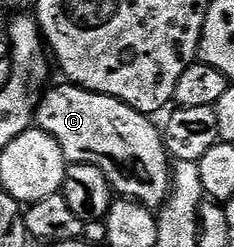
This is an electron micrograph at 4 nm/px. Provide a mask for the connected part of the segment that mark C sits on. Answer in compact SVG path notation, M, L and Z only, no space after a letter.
M74 84L62 85L53 87L43 99L42 97L38 99L34 117L38 129L44 130L49 136L53 136L53 140L57 140L68 163L80 162L101 168L105 180L109 180L112 191L119 198L132 198L142 206L162 207L167 201L169 175L172 173L173 166L169 161L160 127L154 126L151 123L154 121L148 115L129 108L129 104L121 100L98 94L92 90L83 90Z

